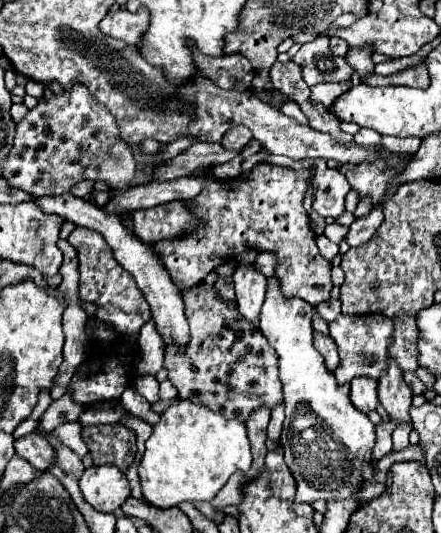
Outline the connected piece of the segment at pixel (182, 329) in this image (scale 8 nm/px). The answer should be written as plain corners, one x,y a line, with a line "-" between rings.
64,193
60,197
46,197
44,203
38,201
38,205
46,211
46,213
56,213
60,217
64,217
66,221
72,221
80,227
86,227
86,229
92,229
92,231
98,231
106,243
110,245
116,261
128,271
132,273
138,289
142,291
144,299
148,301
150,305
150,313
152,313
152,319
154,319
154,325
156,325
156,331
162,335
164,339
164,345
178,345
178,347
186,347
188,341
190,341
190,331
188,331
188,321
184,317
184,301
182,301
182,291
176,289
176,285
172,285
172,279
168,277
168,271
164,269
162,261
154,255
154,251
144,245
140,239
134,237
132,231
126,229
126,225
122,223
122,219
118,215
110,215
110,213
104,213
96,203
90,203
86,199
78,199
70,193

